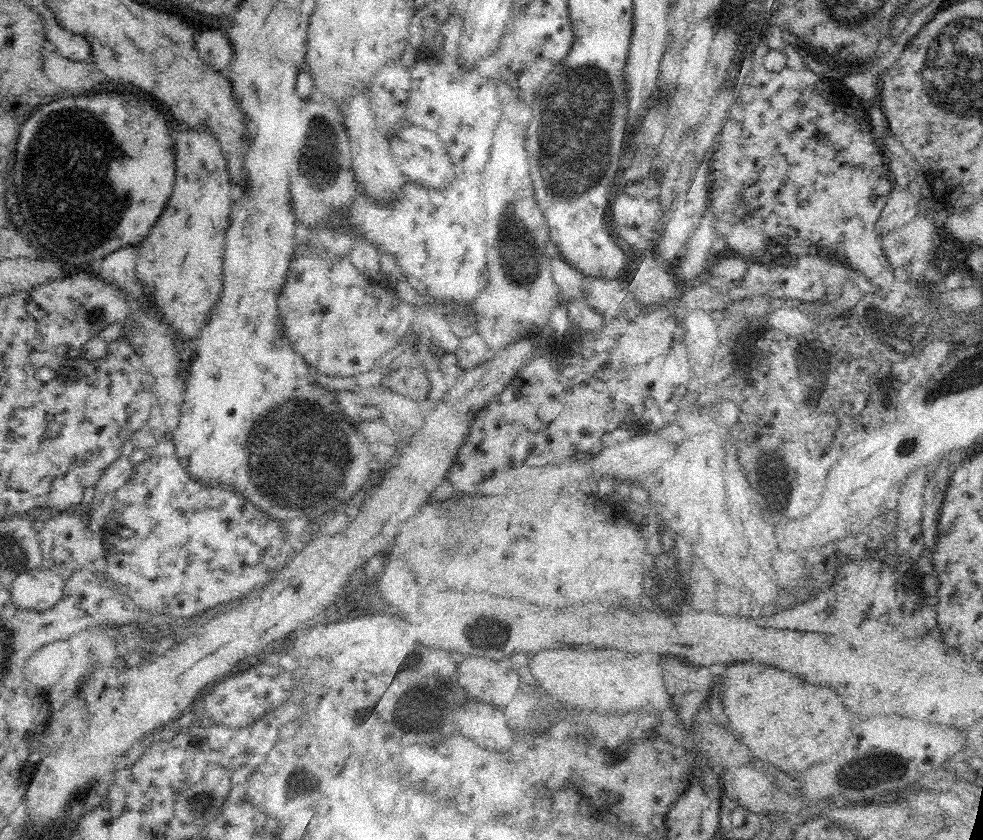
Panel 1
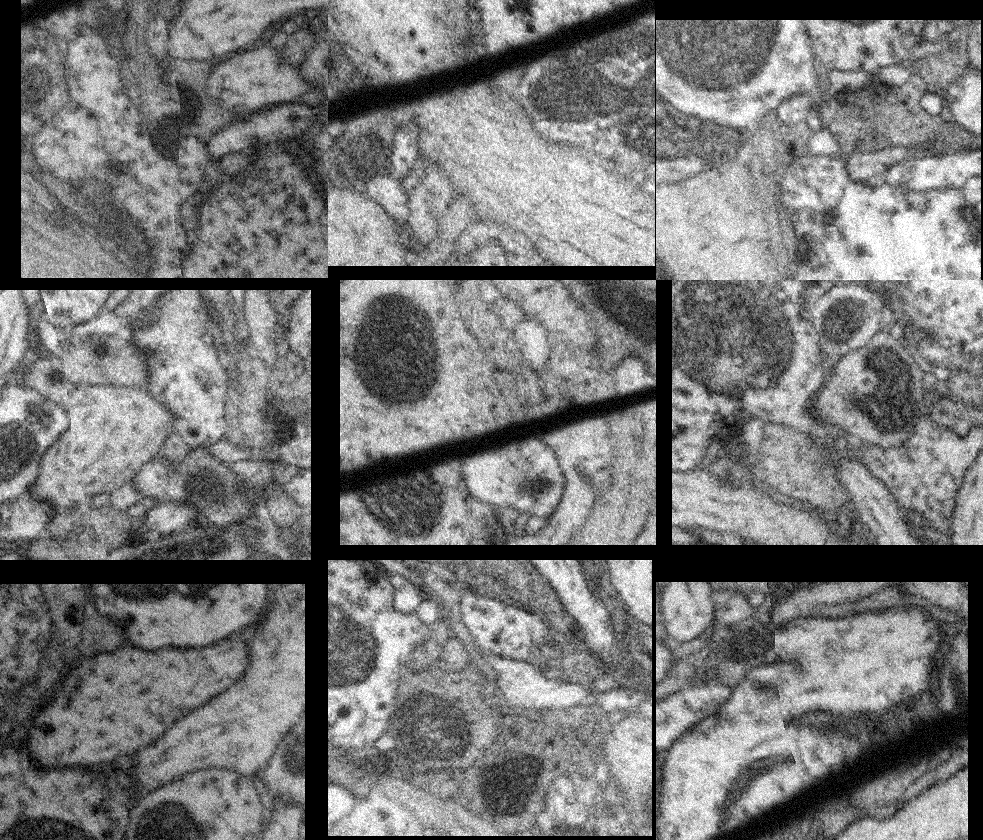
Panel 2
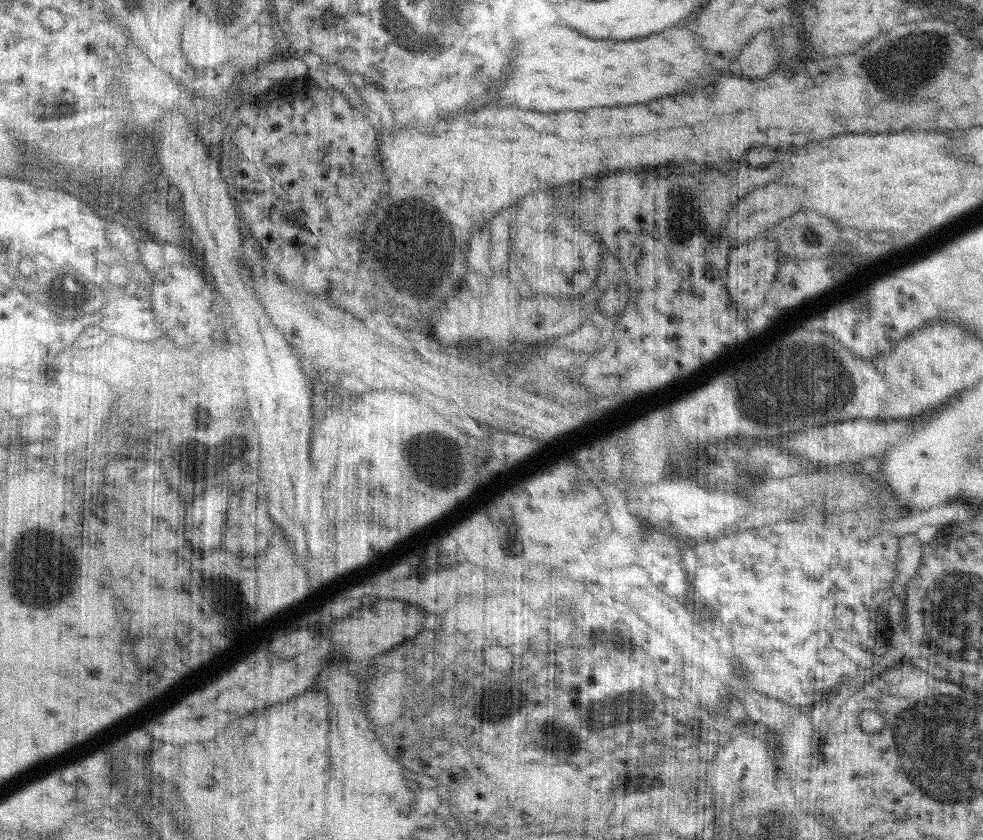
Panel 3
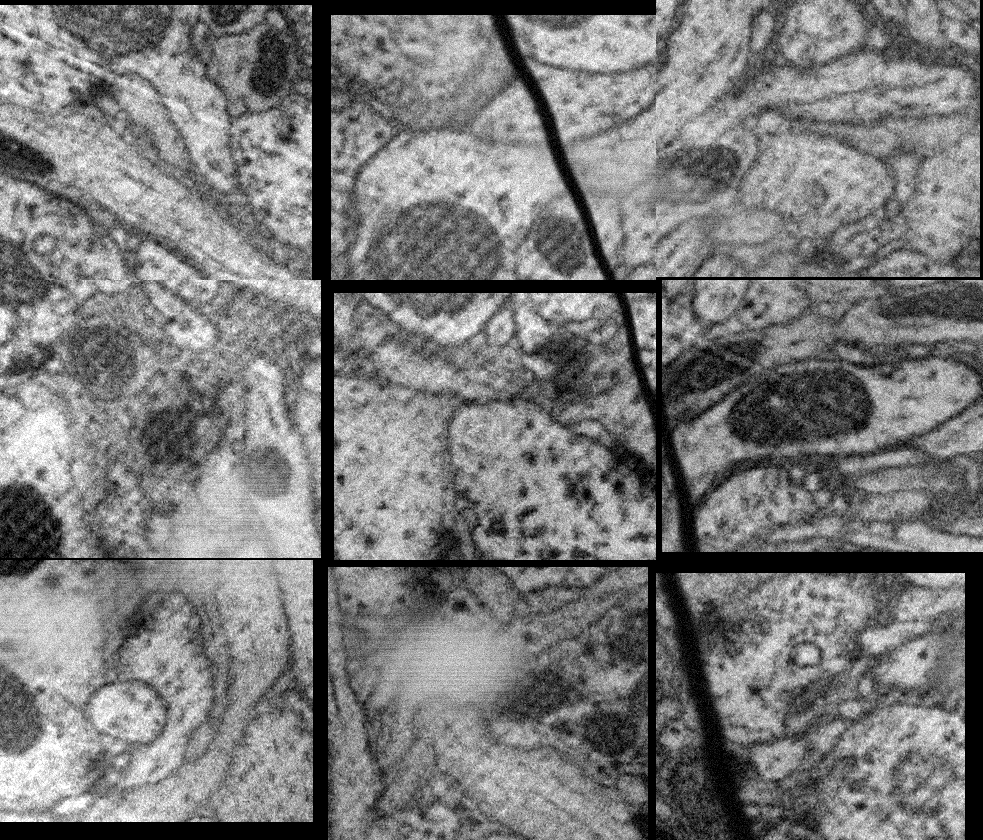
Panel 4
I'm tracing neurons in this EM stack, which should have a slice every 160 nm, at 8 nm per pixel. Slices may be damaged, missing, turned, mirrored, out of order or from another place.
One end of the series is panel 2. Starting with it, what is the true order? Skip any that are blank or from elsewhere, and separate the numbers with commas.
2, 4, 1, 3

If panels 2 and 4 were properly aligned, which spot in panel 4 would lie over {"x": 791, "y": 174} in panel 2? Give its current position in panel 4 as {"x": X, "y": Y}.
{"x": 481, "y": 411}

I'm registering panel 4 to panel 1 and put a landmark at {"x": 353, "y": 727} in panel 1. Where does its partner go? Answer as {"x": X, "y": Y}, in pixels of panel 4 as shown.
{"x": 175, "y": 383}

